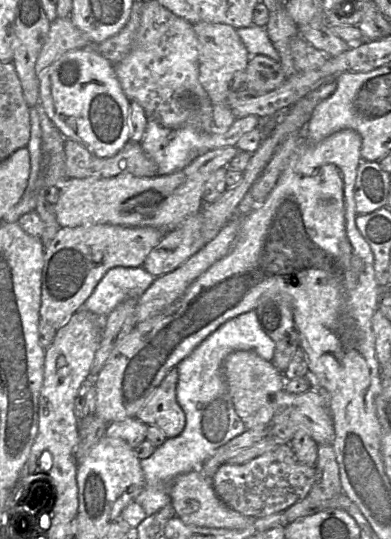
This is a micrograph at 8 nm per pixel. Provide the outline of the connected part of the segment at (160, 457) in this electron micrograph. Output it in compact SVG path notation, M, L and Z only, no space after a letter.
M255 310L242 313L227 320L177 365L178 382L176 387L176 399L185 413L186 424L183 431L178 436L166 438L163 444L156 447L151 456L140 460L140 466L145 477L145 485L134 501L142 506L147 516L158 512L170 503L169 486L177 476L199 469L216 449L247 430L243 421L235 411L221 370L225 358L230 353L237 350L254 351L267 361L271 361L273 358L275 343L261 328Z

